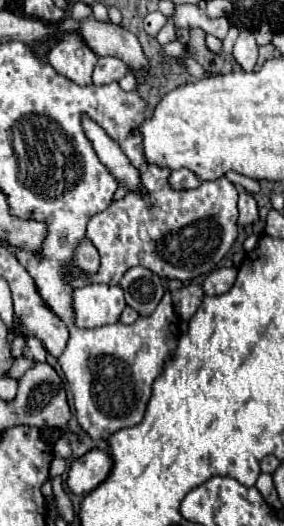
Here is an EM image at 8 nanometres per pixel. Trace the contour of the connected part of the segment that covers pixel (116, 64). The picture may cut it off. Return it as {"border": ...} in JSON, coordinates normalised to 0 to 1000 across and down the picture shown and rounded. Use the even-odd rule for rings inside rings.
{"border":[[[380,105],[380,108],[345,108],[324,150],[338,162],[373,162],[394,154],[423,154],[451,139],[465,139],[465,135],[458,135],[458,127],[444,127],[444,120],[430,120],[430,112],[401,112]]]}

